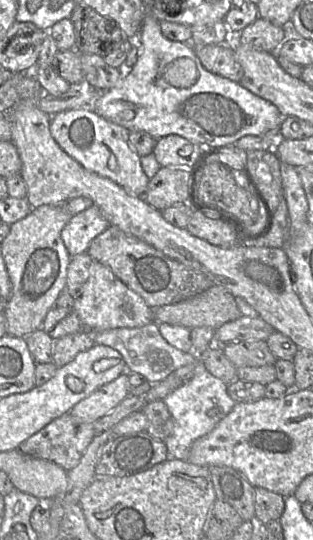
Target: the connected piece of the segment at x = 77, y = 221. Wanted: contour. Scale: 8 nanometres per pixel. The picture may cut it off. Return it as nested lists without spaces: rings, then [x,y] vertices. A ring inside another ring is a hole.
[[[96,205],[73,215],[61,231],[61,238],[70,256],[87,252],[91,241],[110,223]]]

